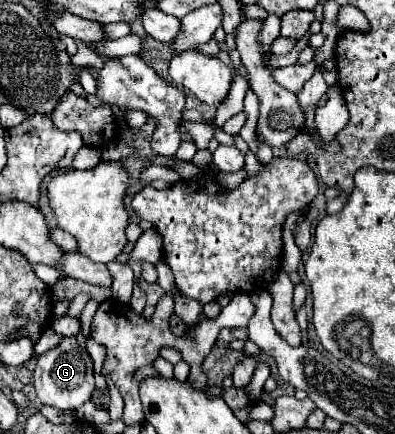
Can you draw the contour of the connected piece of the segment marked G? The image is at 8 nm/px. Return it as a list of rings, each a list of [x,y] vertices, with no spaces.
[[[63,336],[63,340],[55,348],[37,356],[33,386],[37,390],[37,398],[47,406],[59,410],[81,408],[85,402],[91,400],[91,392],[95,388],[95,372],[93,372],[93,360],[89,352],[81,348],[75,336]]]

